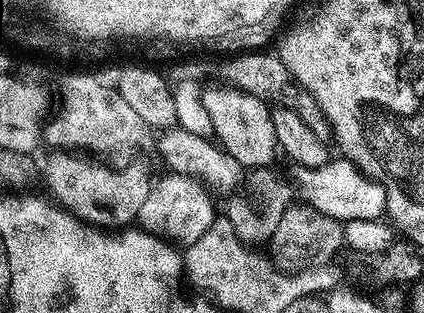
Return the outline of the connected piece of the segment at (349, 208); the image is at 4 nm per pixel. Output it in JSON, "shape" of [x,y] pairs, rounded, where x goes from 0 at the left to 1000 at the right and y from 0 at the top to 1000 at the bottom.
{"shape":[[[781,508],[745,540],[703,530],[703,553],[679,553],[679,565],[703,565],[703,578],[712,578],[710,639],[719,652],[795,706],[896,706],[913,690],[903,581],[863,565],[830,518],[814,508]]]}

